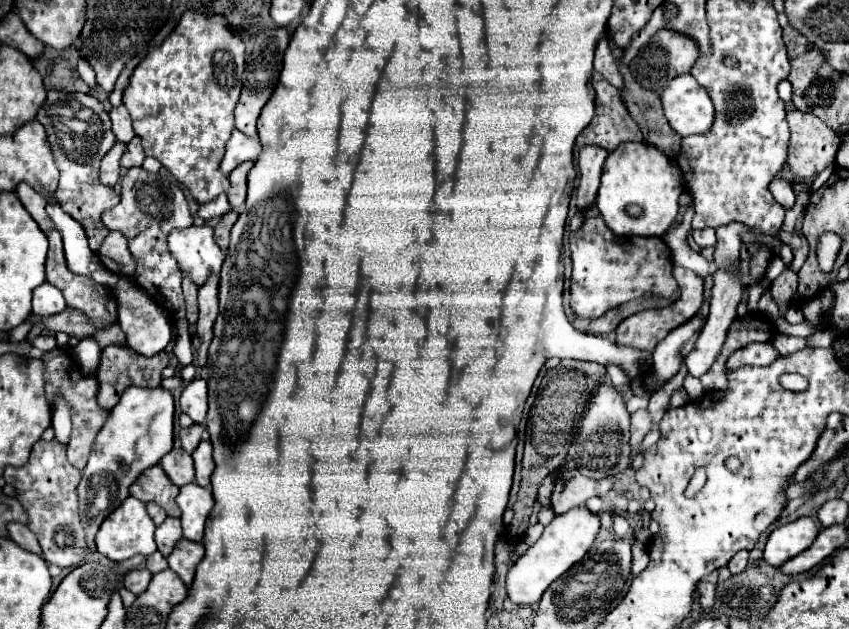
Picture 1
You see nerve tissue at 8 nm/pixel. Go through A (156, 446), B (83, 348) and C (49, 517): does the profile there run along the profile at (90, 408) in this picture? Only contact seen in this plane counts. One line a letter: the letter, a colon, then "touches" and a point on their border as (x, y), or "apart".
A: touches (94, 440)
B: touches (79, 365)
C: touches (70, 462)

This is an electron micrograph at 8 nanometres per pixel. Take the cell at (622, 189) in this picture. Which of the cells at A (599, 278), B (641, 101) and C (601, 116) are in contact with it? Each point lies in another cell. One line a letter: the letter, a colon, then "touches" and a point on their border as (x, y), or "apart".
A: touches (624, 236)
B: touches (659, 150)
C: touches (624, 142)

